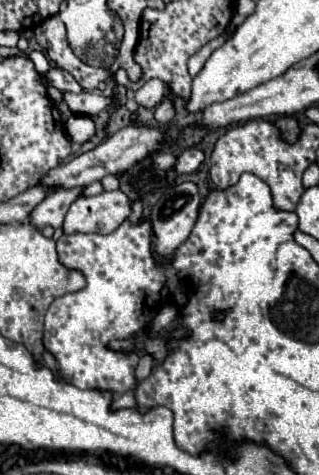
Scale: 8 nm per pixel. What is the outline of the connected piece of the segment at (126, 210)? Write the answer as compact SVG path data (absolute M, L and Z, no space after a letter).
M101 192L97 196L79 196L63 222L65 234L75 232L113 232L131 214L131 200L121 192Z

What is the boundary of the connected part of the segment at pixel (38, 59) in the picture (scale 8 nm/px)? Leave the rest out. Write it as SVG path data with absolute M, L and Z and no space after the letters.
M32 51L28 56L40 74L46 74L50 70L49 62L42 52Z

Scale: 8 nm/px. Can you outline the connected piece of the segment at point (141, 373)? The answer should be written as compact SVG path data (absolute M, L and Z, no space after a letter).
M143 354L140 356L139 363L135 370L135 376L138 382L141 382L141 380L144 380L145 378L147 378L147 376L149 376L153 368L153 365L154 359L150 355Z

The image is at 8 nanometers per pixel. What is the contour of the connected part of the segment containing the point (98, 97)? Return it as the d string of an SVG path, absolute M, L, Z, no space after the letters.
M65 92L65 104L75 114L97 116L101 110L105 110L107 106L111 106L113 103L112 96L103 96L103 94L97 94L97 92L81 92L81 94Z

